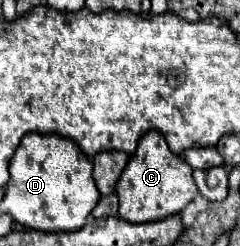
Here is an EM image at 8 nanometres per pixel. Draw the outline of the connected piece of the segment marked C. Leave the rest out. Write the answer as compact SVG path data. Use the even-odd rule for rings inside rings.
M146 132L138 140L136 152L130 156L118 184L116 194L120 198L120 216L132 224L154 222L182 210L194 196L198 188L192 178L192 168L182 160L182 156L170 152L164 136L160 132Z

